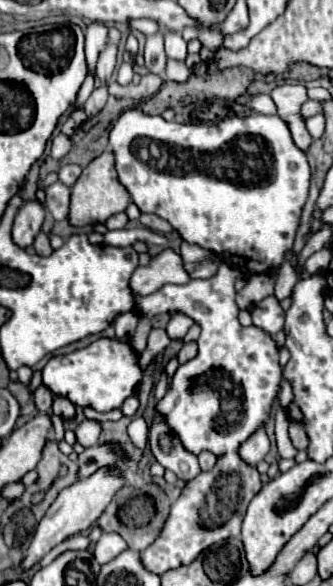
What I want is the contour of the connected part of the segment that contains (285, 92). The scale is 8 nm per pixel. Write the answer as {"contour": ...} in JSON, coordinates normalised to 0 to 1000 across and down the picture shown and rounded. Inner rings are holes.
{"contour":[[[907,143],[835,147],[817,154],[817,171],[829,177],[835,198],[865,212],[883,246],[919,259],[937,246],[937,232],[925,229],[925,222],[913,215],[913,201],[901,198],[901,184],[925,171],[919,150]]]}

